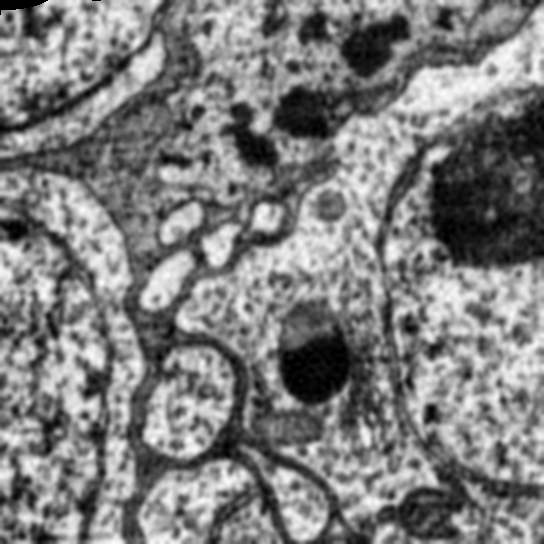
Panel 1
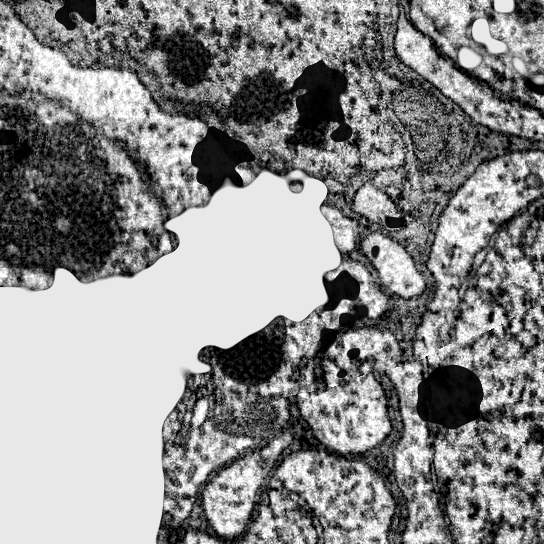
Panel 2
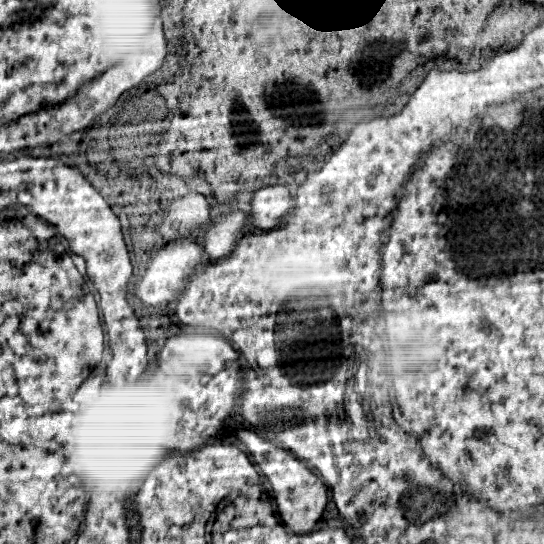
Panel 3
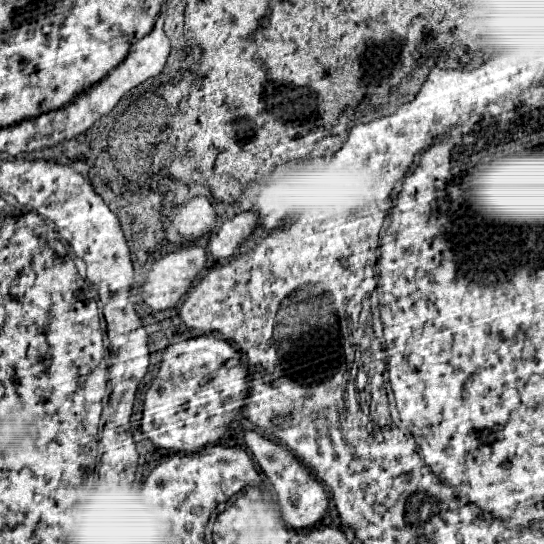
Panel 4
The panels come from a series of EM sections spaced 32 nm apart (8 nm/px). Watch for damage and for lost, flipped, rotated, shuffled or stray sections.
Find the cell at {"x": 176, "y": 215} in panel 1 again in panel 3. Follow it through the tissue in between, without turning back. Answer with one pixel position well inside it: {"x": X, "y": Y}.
{"x": 190, "y": 212}

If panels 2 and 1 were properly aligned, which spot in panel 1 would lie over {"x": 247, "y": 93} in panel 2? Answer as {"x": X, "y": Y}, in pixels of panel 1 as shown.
{"x": 315, "y": 111}

